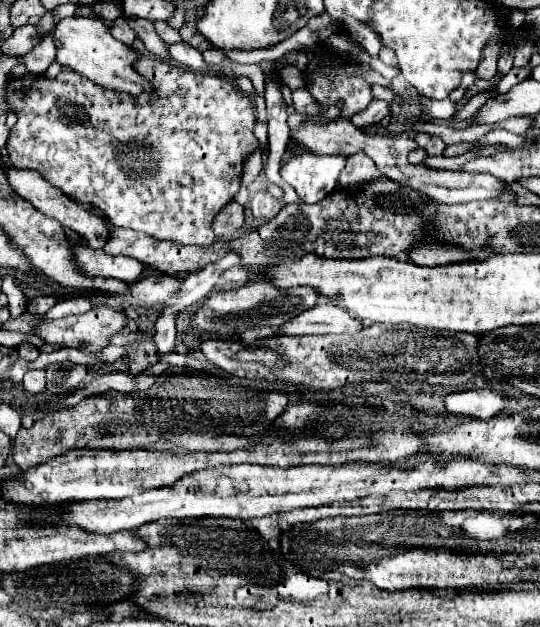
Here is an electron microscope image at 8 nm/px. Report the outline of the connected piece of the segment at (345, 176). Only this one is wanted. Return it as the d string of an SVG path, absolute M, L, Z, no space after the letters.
M359 151L359 153L347 157L347 163L341 171L339 181L341 181L341 187L345 187L345 189L359 189L359 185L363 181L369 181L379 175L381 173L377 171L373 159L369 155L363 155L363 151Z

